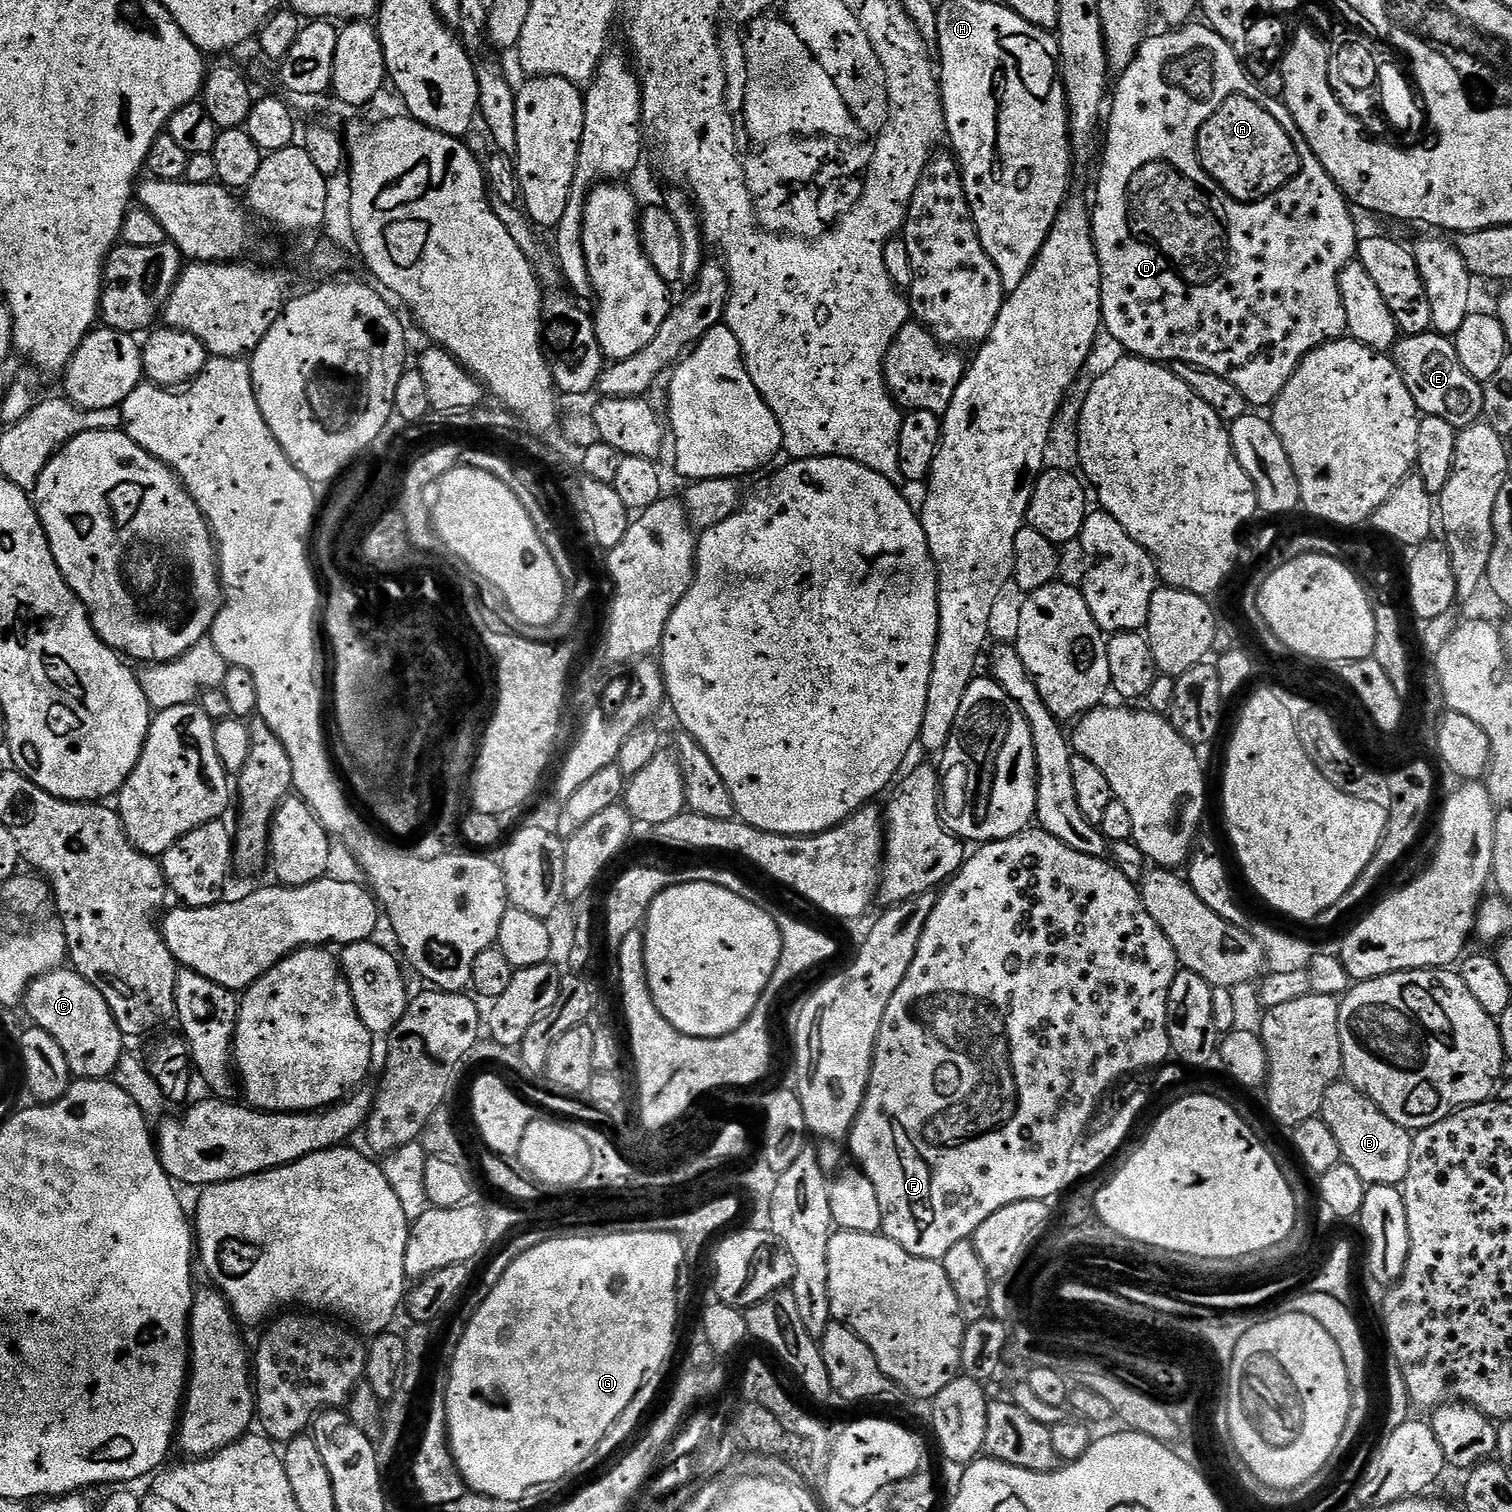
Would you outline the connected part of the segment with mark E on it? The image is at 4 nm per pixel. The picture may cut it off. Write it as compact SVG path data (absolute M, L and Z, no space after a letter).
M1433 330L1417 336L1404 336L1397 339L1394 349L1395 359L1414 398L1417 413L1434 418L1446 418L1450 426L1457 430L1470 427L1484 415L1484 385L1481 381L1466 374L1462 362L1456 353L1456 345L1449 337Z

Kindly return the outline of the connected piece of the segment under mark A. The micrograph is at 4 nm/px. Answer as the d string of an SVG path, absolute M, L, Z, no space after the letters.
M1231 96L1226 98L1226 102L1222 102L1222 106L1218 106L1218 110L1204 123L1202 130L1198 130L1196 153L1206 174L1210 174L1210 178L1214 178L1214 182L1218 182L1218 186L1222 186L1226 194L1230 194L1230 198L1243 204L1265 200L1300 173L1300 159L1294 150L1294 142L1290 142L1290 134L1282 130L1276 113L1251 96Z

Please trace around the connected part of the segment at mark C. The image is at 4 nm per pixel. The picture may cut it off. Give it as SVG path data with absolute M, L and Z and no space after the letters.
M63 967L37 976L28 986L22 1008L35 1027L50 1034L50 1038L62 1046L68 1071L76 1080L109 1079L126 1053L126 1037L118 1022L114 1022L106 998L102 998L95 986L74 970Z

